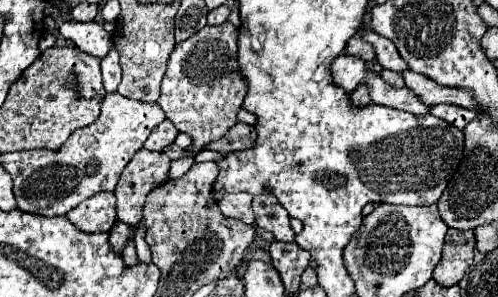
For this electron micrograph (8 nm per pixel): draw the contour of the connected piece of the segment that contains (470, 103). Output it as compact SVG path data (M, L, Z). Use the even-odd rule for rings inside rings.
M406 70L404 74L406 78L406 86L410 90L416 92L416 96L428 104L428 106L436 106L436 104L456 104L474 112L482 112L482 106L478 106L478 102L474 102L470 90L456 90L450 86L438 86L434 80L416 74L412 70Z

